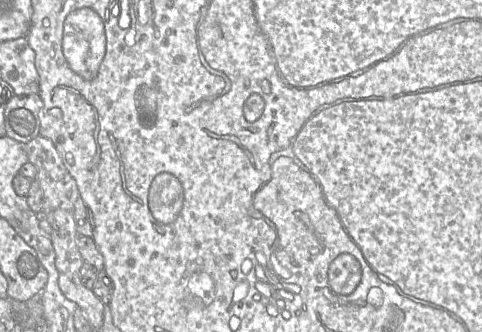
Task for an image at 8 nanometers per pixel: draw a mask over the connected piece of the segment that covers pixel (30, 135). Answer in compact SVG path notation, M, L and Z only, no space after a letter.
M13 95L4 110L6 135L26 144L40 133L43 101L39 95Z

